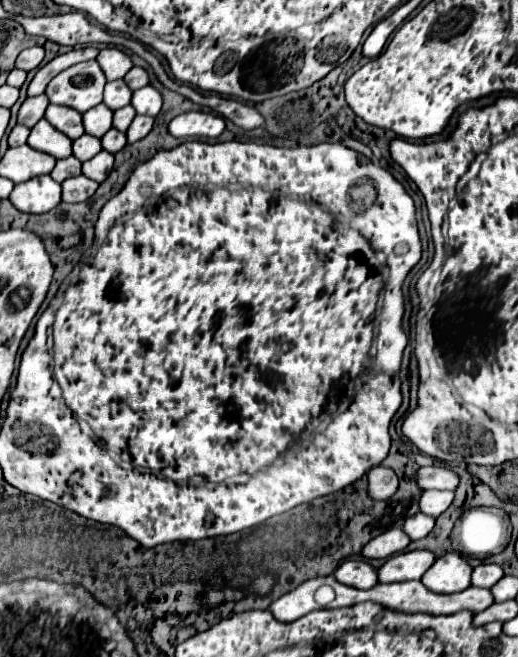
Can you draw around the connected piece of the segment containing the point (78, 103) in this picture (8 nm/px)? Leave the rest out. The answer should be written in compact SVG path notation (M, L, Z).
M88 60L74 64L54 76L46 88L46 96L50 104L70 106L82 114L84 110L90 110L102 102L104 84L106 78L98 62Z

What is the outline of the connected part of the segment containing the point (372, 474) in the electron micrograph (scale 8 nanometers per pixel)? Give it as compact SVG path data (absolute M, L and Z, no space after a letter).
M376 466L368 472L368 496L372 500L388 500L398 488L398 476L390 468Z

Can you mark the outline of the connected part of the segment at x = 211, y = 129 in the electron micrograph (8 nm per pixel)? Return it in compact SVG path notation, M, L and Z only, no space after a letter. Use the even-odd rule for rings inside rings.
M184 112L168 124L168 130L174 138L218 138L224 130L224 120L218 114Z

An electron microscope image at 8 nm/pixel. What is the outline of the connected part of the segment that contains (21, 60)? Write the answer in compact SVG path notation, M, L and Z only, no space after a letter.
M40 46L26 48L26 50L22 50L20 56L16 58L16 68L30 72L30 70L34 70L34 68L42 62L42 58L44 58L44 48L40 48Z

